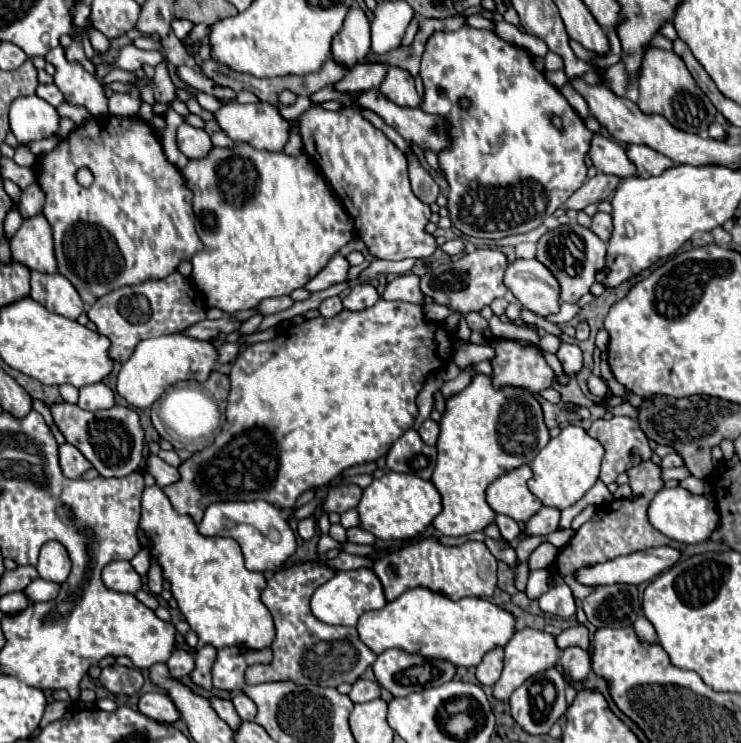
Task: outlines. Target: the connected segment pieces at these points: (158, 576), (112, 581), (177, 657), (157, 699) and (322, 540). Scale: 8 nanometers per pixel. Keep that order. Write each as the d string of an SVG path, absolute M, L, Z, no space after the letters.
M152 564L152 566L150 566L150 572L148 572L148 576L150 576L150 582L148 582L148 586L150 586L150 592L158 596L158 594L162 592L162 572L160 572L158 564Z
M118 560L118 562L110 562L104 572L102 572L102 580L110 590L116 592L128 592L128 594L136 594L142 588L142 578L140 574L132 568L130 562Z
M176 650L176 652L170 656L170 660L166 662L166 666L168 666L168 672L170 672L172 678L182 680L182 678L186 678L186 676L192 672L192 668L194 668L194 652L192 652L192 650Z
M160 692L144 694L138 702L138 710L144 716L148 716L156 722L162 722L162 724L174 724L182 718L176 704L172 702L172 698L166 694L160 694Z
M321 534L317 544L317 552L319 555L325 554L331 549L341 550L341 544L333 540L328 534Z

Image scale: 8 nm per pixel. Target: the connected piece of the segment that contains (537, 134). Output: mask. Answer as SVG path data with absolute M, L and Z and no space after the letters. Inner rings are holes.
M462 26L456 32L434 32L428 42L426 42L426 50L422 56L422 66L420 66L420 78L424 82L424 102L422 102L422 110L426 114L434 114L444 118L444 122L448 124L448 138L450 138L450 146L438 152L438 164L440 164L440 172L448 182L448 212L450 212L450 220L452 226L456 230L460 230L466 236L472 238L504 238L504 236L512 236L512 234L524 234L530 232L534 228L538 228L548 216L552 216L584 182L586 182L586 164L584 158L590 152L590 142L592 142L592 132L584 126L584 120L572 110L572 106L568 104L568 100L560 94L560 90L556 90L546 76L534 66L534 58L528 50L508 44L506 40L502 40L498 34L494 34L492 30L476 30L470 26ZM466 98L470 100L468 108L460 106L460 100ZM552 116L560 116L564 122L564 132L556 130L552 124Z

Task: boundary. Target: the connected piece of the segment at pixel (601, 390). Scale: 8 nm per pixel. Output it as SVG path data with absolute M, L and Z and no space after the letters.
M592 374L587 381L588 388L592 394L604 398L608 393L608 387L603 379Z

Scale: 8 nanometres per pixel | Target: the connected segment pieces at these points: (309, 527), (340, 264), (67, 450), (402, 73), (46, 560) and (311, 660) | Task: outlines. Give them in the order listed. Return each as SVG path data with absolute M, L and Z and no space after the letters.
M306 518L306 520L298 522L296 532L300 534L300 538L302 538L302 540L310 540L310 538L314 536L314 520L312 520L312 518Z
M338 252L332 256L332 260L326 264L326 268L316 274L304 288L310 290L310 292L320 292L320 290L326 290L334 284L340 284L348 278L348 270L350 270L350 264L348 260Z
M72 444L60 446L60 466L68 478L80 478L86 470L92 468L92 464L88 464L88 460L84 460L84 456L78 452L78 448L72 448Z
M390 66L384 82L380 84L380 92L396 104L410 106L410 108L420 106L420 98L414 88L414 78L410 76L408 70Z
M46 542L40 550L36 570L40 578L62 584L70 574L70 558L66 548L60 542Z
M310 560L282 568L268 580L266 590L262 592L262 602L270 610L276 626L276 638L272 642L274 658L270 664L250 666L246 670L248 684L294 682L306 686L312 682L324 688L336 688L344 682L354 684L366 668L374 664L376 654L358 638L356 628L328 626L310 612L310 596L334 574L336 570L328 566L326 560Z

